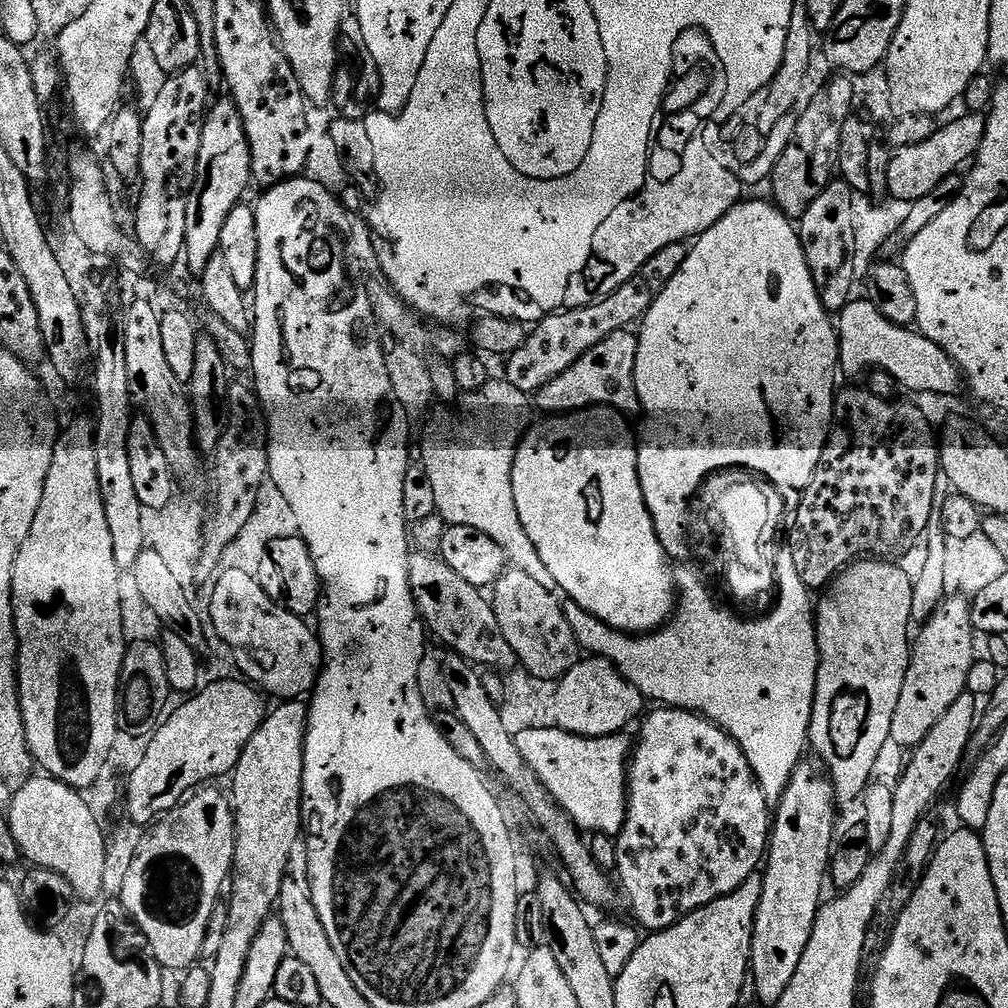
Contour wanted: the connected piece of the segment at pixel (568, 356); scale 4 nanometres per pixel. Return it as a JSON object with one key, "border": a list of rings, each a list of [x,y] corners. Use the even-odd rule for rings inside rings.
{"border":[[[672,243],[666,246],[665,249],[660,250],[651,258],[650,262],[646,262],[642,266],[642,270],[633,273],[630,280],[619,287],[614,294],[608,295],[606,299],[600,300],[598,303],[591,304],[588,307],[571,308],[569,310],[562,310],[555,313],[549,313],[549,316],[539,321],[527,333],[526,340],[518,350],[514,351],[507,357],[506,374],[504,374],[505,381],[514,386],[515,389],[522,390],[525,394],[534,394],[547,382],[553,381],[558,375],[565,372],[578,360],[588,349],[593,349],[598,342],[602,342],[610,334],[625,331],[638,321],[641,321],[648,312],[652,304],[653,298],[657,292],[665,288],[666,282],[670,280],[680,269],[682,262],[688,257],[689,245],[687,243]]]}

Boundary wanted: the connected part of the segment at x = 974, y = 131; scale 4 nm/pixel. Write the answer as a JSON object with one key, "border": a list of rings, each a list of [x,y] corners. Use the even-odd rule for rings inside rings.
{"border":[[[968,112],[963,115],[957,120],[950,121],[949,124],[941,123],[935,134],[926,138],[926,142],[918,142],[918,146],[906,146],[892,152],[887,193],[891,199],[911,202],[925,198],[943,179],[959,173],[960,164],[967,165],[975,157],[984,137],[986,120],[979,112]]]}

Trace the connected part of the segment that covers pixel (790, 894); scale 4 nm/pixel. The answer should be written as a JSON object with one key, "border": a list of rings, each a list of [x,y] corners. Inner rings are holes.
{"border":[[[802,762],[796,767],[786,790],[780,795],[780,803],[775,805],[766,863],[762,868],[762,898],[752,927],[750,984],[756,987],[757,998],[768,1006],[775,1006],[782,994],[786,994],[786,986],[790,986],[798,962],[802,962],[816,913],[822,907],[820,891],[824,884],[826,888],[828,859],[832,853],[834,827],[832,804],[828,801],[830,781],[815,763],[808,763]]]}

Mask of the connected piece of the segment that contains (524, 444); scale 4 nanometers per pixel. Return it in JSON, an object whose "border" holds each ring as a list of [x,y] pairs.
{"border":[[[606,407],[585,408],[583,412],[570,412],[556,414],[551,418],[544,418],[541,424],[533,423],[525,431],[521,440],[514,466],[512,467],[512,489],[514,490],[514,506],[518,506],[518,518],[522,522],[522,530],[534,542],[534,550],[538,550],[538,558],[542,558],[542,566],[550,570],[552,583],[558,589],[568,595],[567,599],[573,604],[582,606],[594,618],[604,621],[619,632],[629,634],[647,634],[655,632],[661,624],[668,623],[676,606],[676,586],[672,583],[670,561],[665,556],[662,546],[658,542],[658,536],[654,530],[654,522],[650,518],[650,510],[642,498],[642,486],[638,482],[638,436],[632,433],[632,428],[627,424],[621,413]]]}

